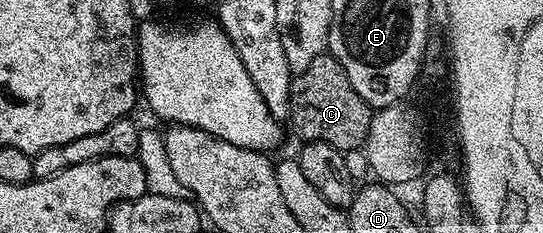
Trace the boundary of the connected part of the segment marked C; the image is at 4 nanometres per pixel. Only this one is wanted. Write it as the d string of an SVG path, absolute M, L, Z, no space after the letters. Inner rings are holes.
M330 52L320 54L303 72L293 77L286 122L287 125L292 125L293 132L304 142L325 142L345 152L359 151L367 140L373 113L373 107L369 106L366 100L362 100L358 92L354 92L354 84L350 84L350 76L346 76L342 64Z

